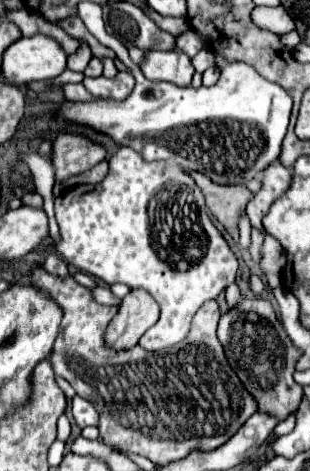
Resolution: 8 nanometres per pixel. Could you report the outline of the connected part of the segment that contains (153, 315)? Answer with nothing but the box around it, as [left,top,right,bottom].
[104,289,158,351]

